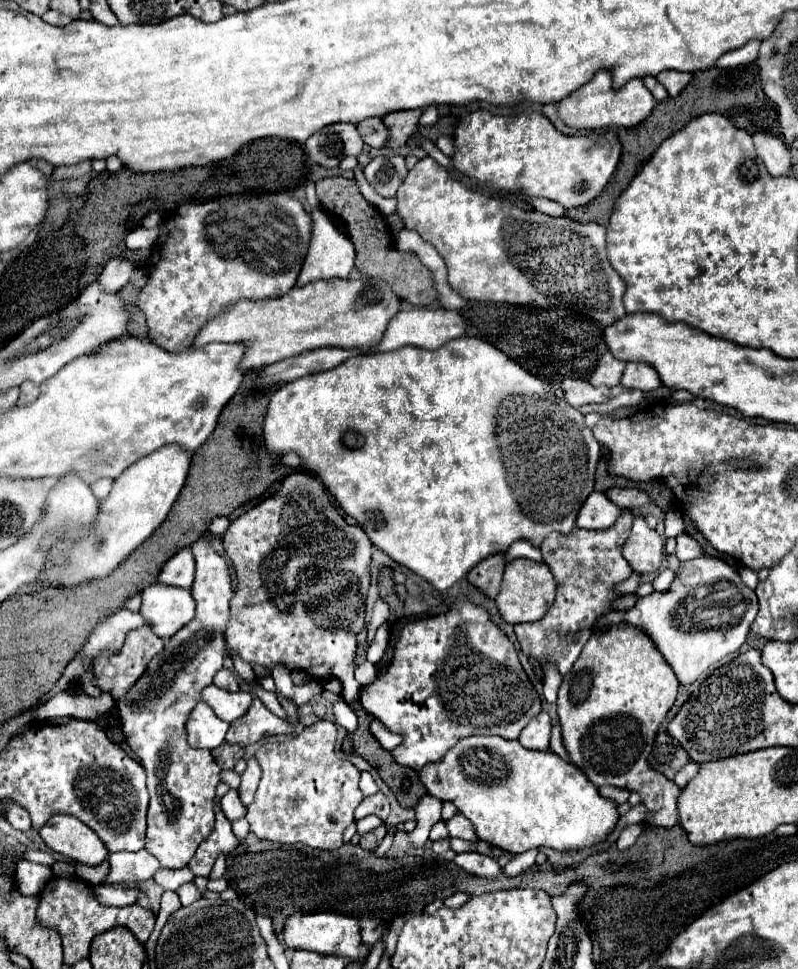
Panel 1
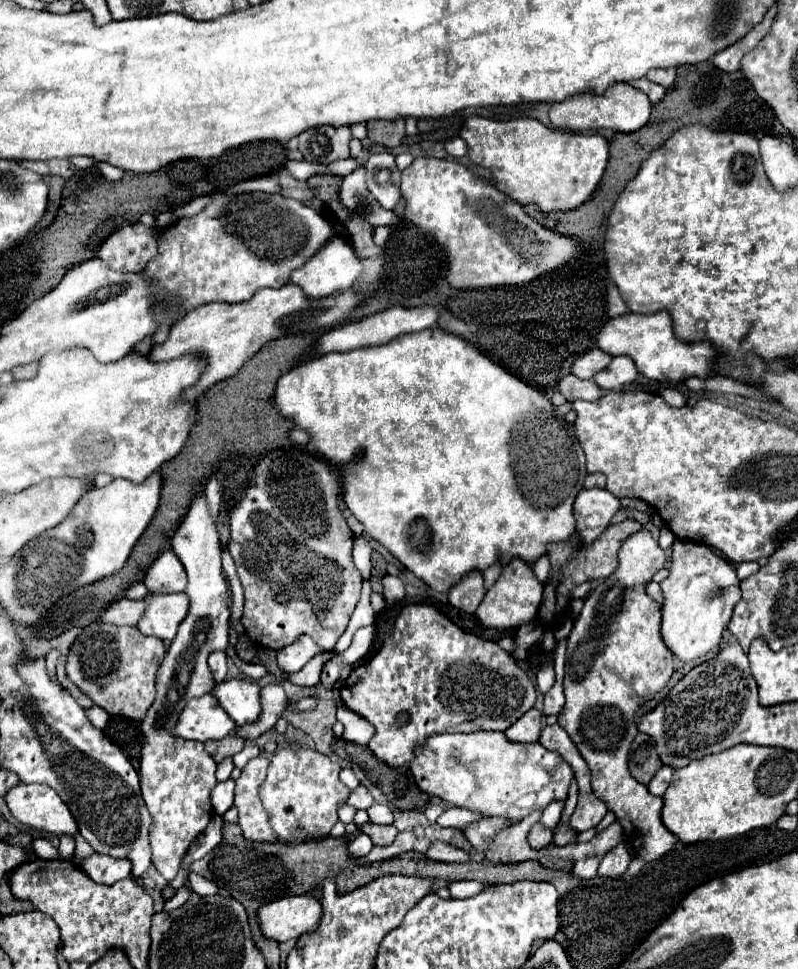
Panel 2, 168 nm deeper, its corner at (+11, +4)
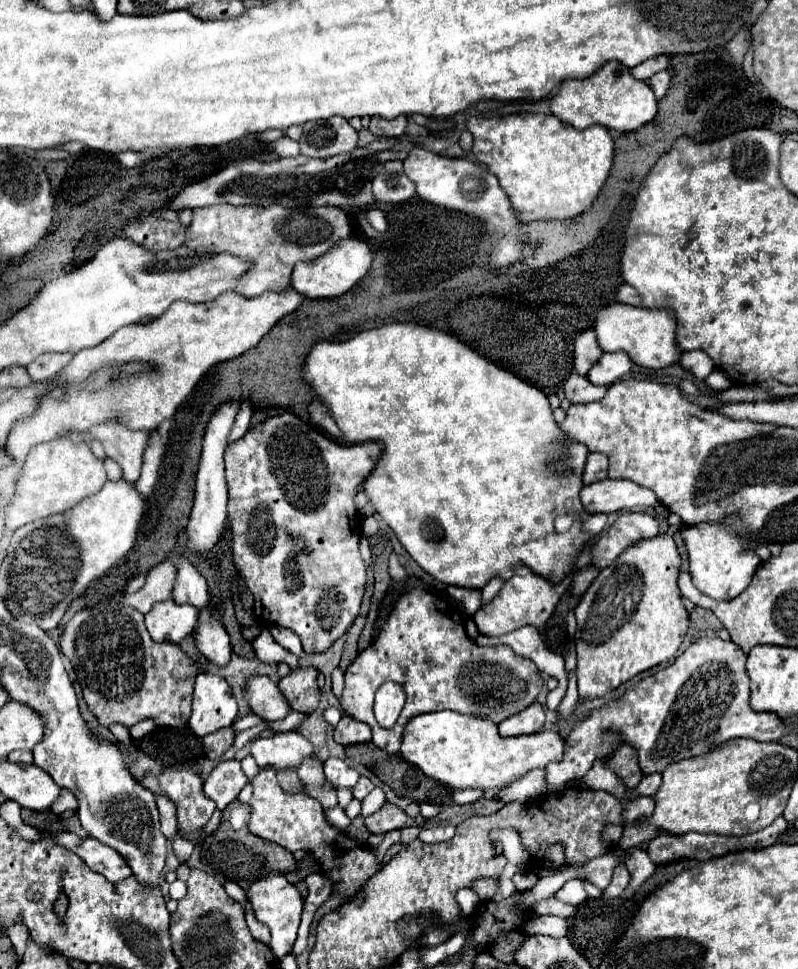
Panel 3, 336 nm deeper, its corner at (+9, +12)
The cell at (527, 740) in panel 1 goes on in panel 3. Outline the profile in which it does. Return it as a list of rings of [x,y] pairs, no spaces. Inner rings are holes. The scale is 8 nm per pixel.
[[[532,703],[528,709],[504,719],[498,723],[498,733],[502,737],[518,737],[532,735],[542,731],[544,725],[544,709],[540,703]]]

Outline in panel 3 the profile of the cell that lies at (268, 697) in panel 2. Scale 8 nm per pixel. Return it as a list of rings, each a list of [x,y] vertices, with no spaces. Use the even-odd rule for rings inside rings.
[[[300,667],[280,679],[278,687],[294,711],[300,713],[316,711],[320,701],[320,689],[316,677],[318,677],[316,667]]]

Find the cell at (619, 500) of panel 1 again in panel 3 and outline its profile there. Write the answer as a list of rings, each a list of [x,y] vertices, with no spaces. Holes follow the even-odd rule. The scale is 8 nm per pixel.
[[[590,453],[584,469],[584,485],[602,481],[608,477],[608,457],[604,453]]]

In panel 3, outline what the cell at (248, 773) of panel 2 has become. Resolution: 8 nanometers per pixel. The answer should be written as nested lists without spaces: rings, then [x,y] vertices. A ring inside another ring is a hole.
[[[262,769],[258,777],[254,777],[250,783],[254,787],[254,795],[250,799],[252,807],[252,817],[248,823],[250,833],[274,841],[292,853],[298,849],[312,853],[314,859],[324,869],[324,875],[332,881],[332,893],[344,895],[344,901],[356,899],[364,891],[368,879],[382,869],[382,861],[374,855],[374,849],[354,841],[348,833],[334,829],[326,821],[324,809],[316,799],[308,795],[284,793],[276,781],[274,769]]]

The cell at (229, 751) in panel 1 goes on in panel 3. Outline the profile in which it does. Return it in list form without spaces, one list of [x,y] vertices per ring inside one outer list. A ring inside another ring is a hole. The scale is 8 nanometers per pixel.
[[[226,727],[222,731],[216,731],[216,733],[208,735],[208,737],[204,737],[206,757],[214,759],[214,761],[222,759],[224,753],[232,747],[232,743],[234,743],[234,731],[232,731],[232,727]]]

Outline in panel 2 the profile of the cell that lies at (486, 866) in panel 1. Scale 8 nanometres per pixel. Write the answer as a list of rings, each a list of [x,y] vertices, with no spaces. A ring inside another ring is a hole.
[[[440,841],[432,843],[432,847],[428,849],[428,857],[434,861],[444,861],[444,863],[468,863],[470,861],[470,853],[450,843],[440,843]]]

